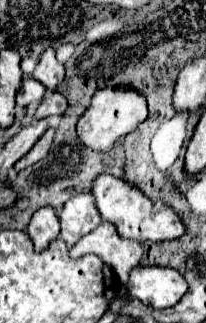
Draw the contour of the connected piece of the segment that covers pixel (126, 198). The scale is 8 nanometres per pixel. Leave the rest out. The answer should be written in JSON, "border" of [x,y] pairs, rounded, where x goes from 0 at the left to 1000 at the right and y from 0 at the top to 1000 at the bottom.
{"border":[[[485,542],[447,560],[437,598],[456,610],[456,628],[495,684],[534,684],[573,709],[583,734],[660,740],[660,746],[806,746],[806,740],[854,740],[893,721],[893,697],[835,647],[796,647],[757,659],[738,647],[738,622],[612,554]]]}

